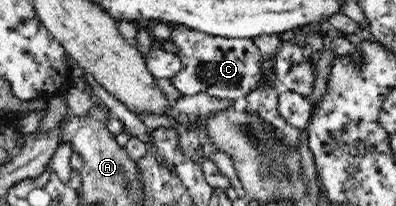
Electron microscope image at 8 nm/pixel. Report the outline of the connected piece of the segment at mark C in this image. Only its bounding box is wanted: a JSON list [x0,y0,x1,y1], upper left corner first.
[167,24,283,101]

